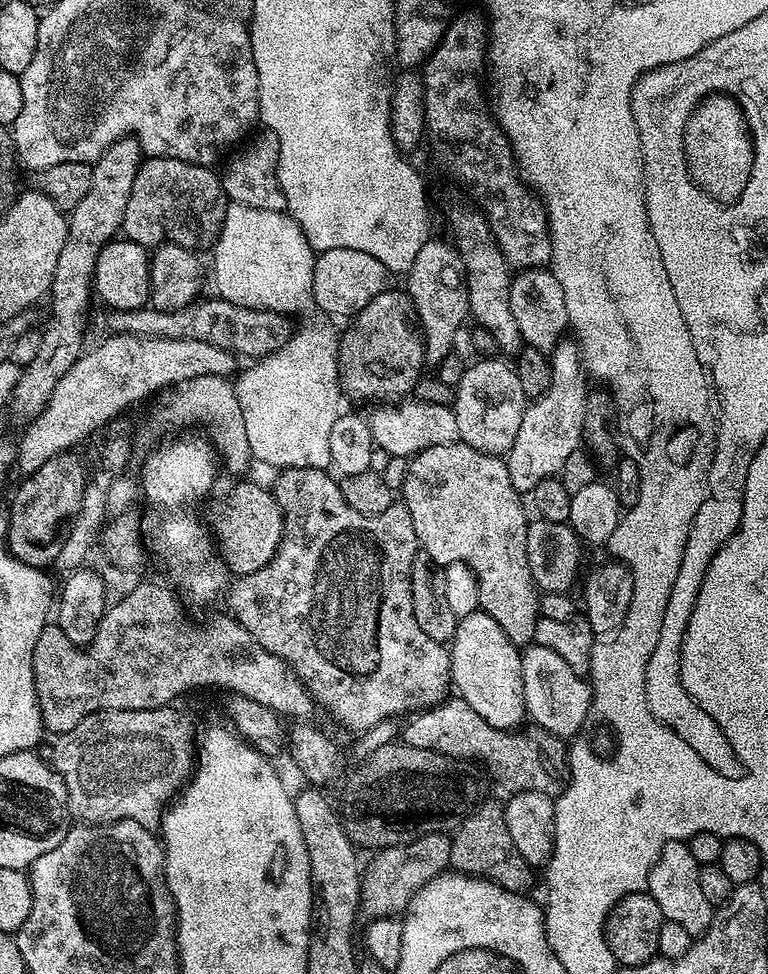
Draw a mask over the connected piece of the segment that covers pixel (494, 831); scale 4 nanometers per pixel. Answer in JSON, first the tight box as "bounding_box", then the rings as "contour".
{"bounding_box":[450,802,534,894],"contour":[[[488,802],[481,803],[477,807],[476,811],[470,813],[465,820],[460,824],[460,827],[455,829],[451,833],[452,838],[452,849],[450,850],[450,865],[455,871],[463,872],[465,876],[479,876],[482,880],[489,880],[494,882],[498,886],[502,886],[506,890],[511,892],[519,892],[521,894],[527,893],[529,890],[528,887],[532,884],[532,872],[534,872],[533,865],[530,865],[526,862],[526,858],[522,858],[522,854],[518,854],[518,850],[514,850],[514,841],[510,838],[510,830],[506,830],[506,818],[504,817],[504,806],[503,803],[497,802],[497,804],[487,804]]]}

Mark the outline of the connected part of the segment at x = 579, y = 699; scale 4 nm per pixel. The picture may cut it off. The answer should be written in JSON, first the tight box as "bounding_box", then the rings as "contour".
{"bounding_box":[521,642,592,738],"contour":[[[535,642],[521,651],[522,658],[522,694],[527,719],[537,728],[545,728],[550,734],[569,738],[584,723],[590,720],[592,704],[591,683],[581,673],[574,671],[566,658],[554,654],[546,646]]]}

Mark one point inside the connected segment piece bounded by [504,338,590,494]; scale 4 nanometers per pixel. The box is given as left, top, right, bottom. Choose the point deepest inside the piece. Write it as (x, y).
(551, 429)

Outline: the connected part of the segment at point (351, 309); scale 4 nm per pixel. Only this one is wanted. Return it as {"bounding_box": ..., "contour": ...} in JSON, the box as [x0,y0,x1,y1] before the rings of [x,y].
{"bounding_box":[313,247,396,318],"contour":[[[349,247],[326,250],[316,257],[313,305],[332,316],[352,318],[365,308],[371,298],[391,291],[395,287],[394,280],[396,274],[366,251],[352,250]]]}

